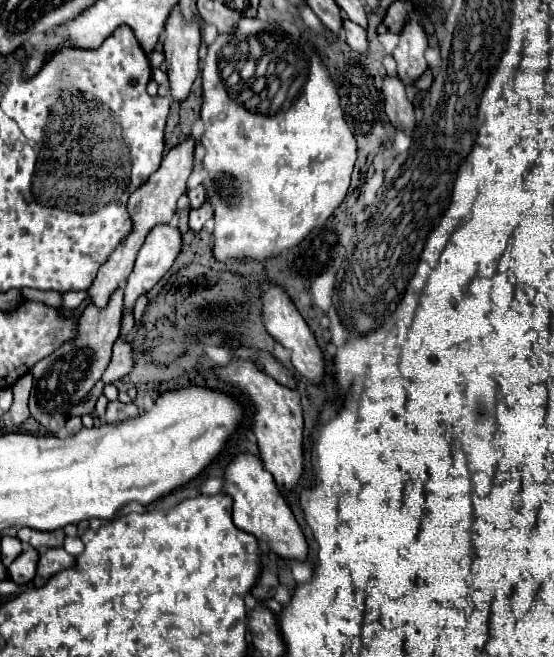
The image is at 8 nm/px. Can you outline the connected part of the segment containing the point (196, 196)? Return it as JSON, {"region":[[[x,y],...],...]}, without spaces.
{"region":[[[196,186],[196,188],[188,190],[188,198],[190,198],[192,208],[200,208],[204,204],[204,200],[206,200],[206,192],[204,192],[202,186]]]}

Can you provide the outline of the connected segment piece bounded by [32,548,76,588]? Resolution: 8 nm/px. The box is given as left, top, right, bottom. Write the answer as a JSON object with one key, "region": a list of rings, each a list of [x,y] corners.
{"region":[[[46,548],[42,554],[40,554],[40,562],[38,562],[38,570],[36,570],[36,576],[34,576],[34,586],[42,586],[46,584],[46,580],[50,576],[54,576],[56,572],[64,570],[64,568],[72,568],[76,564],[76,558],[70,556],[64,548]]]}

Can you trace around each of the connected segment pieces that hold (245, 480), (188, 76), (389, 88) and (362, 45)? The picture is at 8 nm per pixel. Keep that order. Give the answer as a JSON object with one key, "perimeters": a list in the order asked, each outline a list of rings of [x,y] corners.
{"perimeters":[[[[238,454],[228,464],[224,482],[226,482],[224,492],[234,498],[232,520],[234,520],[236,528],[254,534],[260,542],[268,544],[268,548],[274,554],[278,554],[278,556],[282,556],[286,560],[298,560],[298,562],[306,560],[306,556],[308,556],[306,538],[304,538],[292,510],[288,508],[286,500],[278,492],[272,474],[266,472],[260,458],[256,458],[252,454]]],[[[180,6],[168,16],[164,28],[164,54],[168,64],[170,92],[174,100],[184,100],[190,94],[192,82],[198,74],[198,50],[200,50],[200,24],[196,18],[186,20]]],[[[386,78],[382,86],[384,110],[396,130],[414,130],[414,106],[406,96],[406,86],[398,78]]],[[[344,20],[344,34],[346,34],[346,42],[354,52],[366,52],[368,48],[368,40],[366,40],[366,30],[358,24],[354,24],[352,20]]]]}

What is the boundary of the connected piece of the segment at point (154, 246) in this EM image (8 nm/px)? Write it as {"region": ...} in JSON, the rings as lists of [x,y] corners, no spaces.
{"region":[[[158,224],[154,228],[142,250],[138,252],[136,266],[128,276],[126,290],[124,290],[124,306],[134,308],[136,298],[142,292],[150,292],[154,284],[168,272],[182,250],[182,234],[180,228],[174,224]]]}

